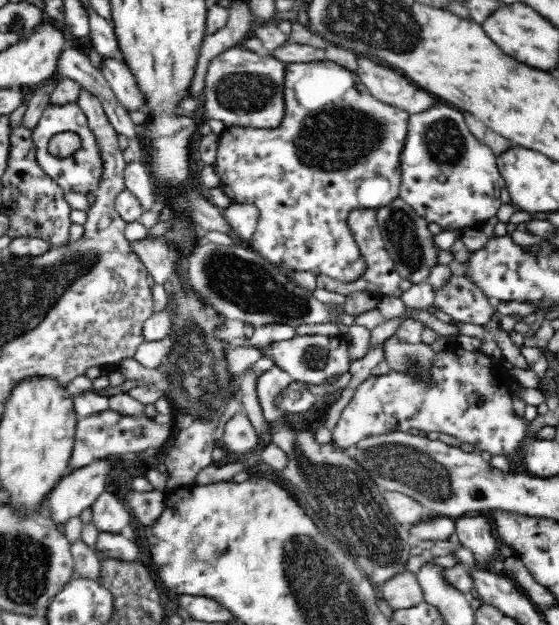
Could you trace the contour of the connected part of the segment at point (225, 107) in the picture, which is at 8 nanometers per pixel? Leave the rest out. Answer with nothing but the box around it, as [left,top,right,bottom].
[203,46,284,128]

